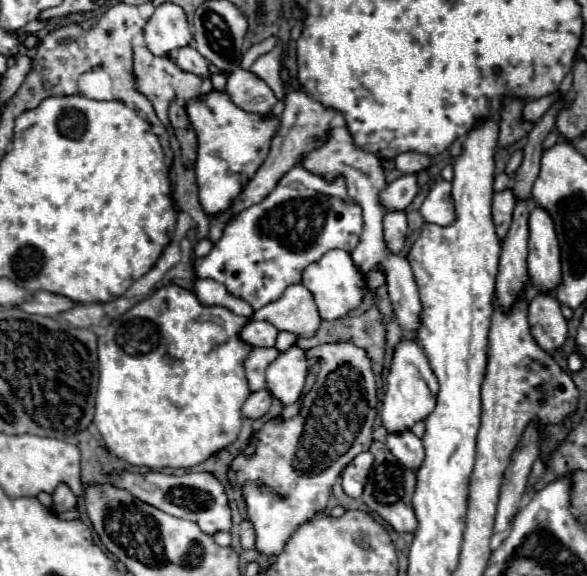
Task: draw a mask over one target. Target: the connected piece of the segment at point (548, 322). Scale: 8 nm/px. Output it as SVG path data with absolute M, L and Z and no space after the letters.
M546 294L534 296L528 304L528 322L530 332L542 350L554 352L564 346L568 336L568 322L564 320L556 298Z

